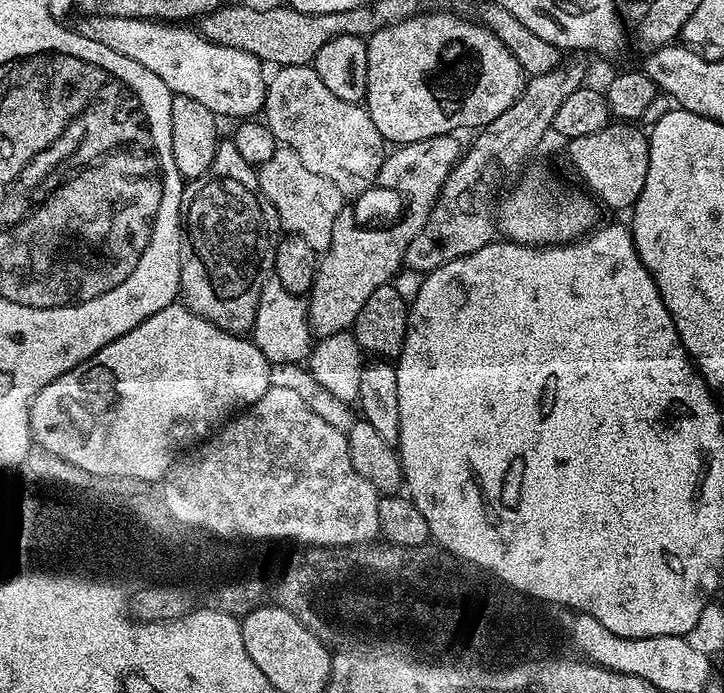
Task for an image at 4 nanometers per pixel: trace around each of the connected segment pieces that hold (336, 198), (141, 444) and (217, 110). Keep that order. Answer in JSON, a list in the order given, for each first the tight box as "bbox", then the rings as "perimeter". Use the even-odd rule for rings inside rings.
[{"bbox":[259,146,346,254],"perimeter":[[[280,146],[271,155],[270,162],[259,165],[260,189],[262,194],[274,206],[280,219],[280,227],[285,233],[306,238],[306,242],[318,254],[330,247],[330,238],[334,235],[334,221],[346,207],[346,197],[330,178],[322,178],[316,170],[310,170],[302,163],[302,158],[294,150]]]},{"bbox":[28,302,272,482],"perimeter":[[[177,302],[158,310],[158,314],[146,318],[146,322],[142,322],[138,326],[134,326],[134,330],[122,334],[122,338],[102,346],[102,350],[95,352],[91,358],[83,360],[66,374],[54,378],[54,382],[50,382],[43,388],[28,405],[28,431],[31,439],[35,443],[37,440],[45,453],[56,455],[58,458],[78,466],[79,469],[88,470],[92,474],[136,476],[138,479],[149,482],[160,482],[170,470],[173,460],[181,455],[182,450],[201,443],[209,433],[219,429],[233,413],[249,408],[251,404],[256,404],[258,398],[262,398],[262,394],[266,394],[266,390],[272,387],[271,368],[272,365],[268,363],[266,354],[262,354],[262,350],[258,350],[258,346],[247,335],[222,330],[211,324],[206,318],[185,308],[183,303]]]},{"bbox":[74,15,266,118],"perimeter":[[[86,15],[79,19],[74,28],[80,35],[102,42],[102,46],[131,58],[138,66],[146,66],[150,74],[158,74],[166,82],[172,93],[195,98],[217,118],[252,118],[264,107],[266,72],[264,76],[262,61],[254,54],[210,42],[199,31],[191,32],[191,27],[162,24],[159,20]]]}]

